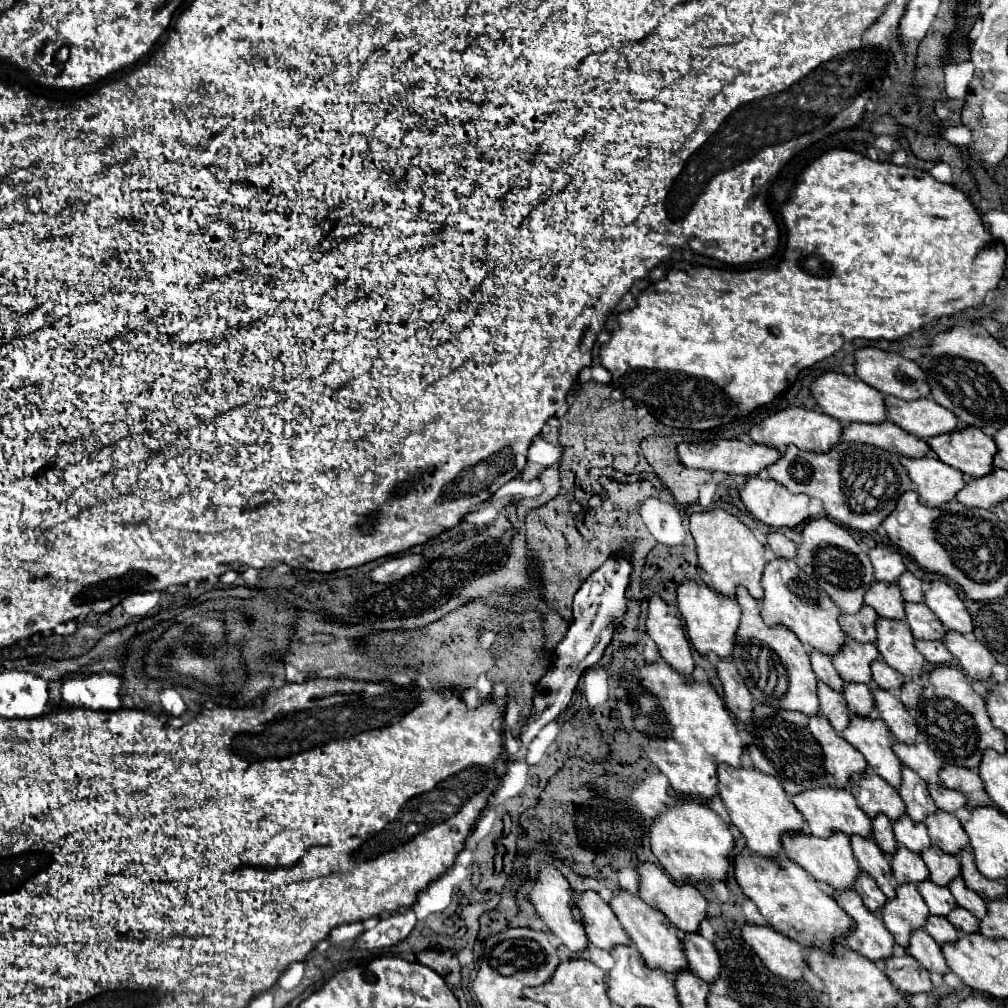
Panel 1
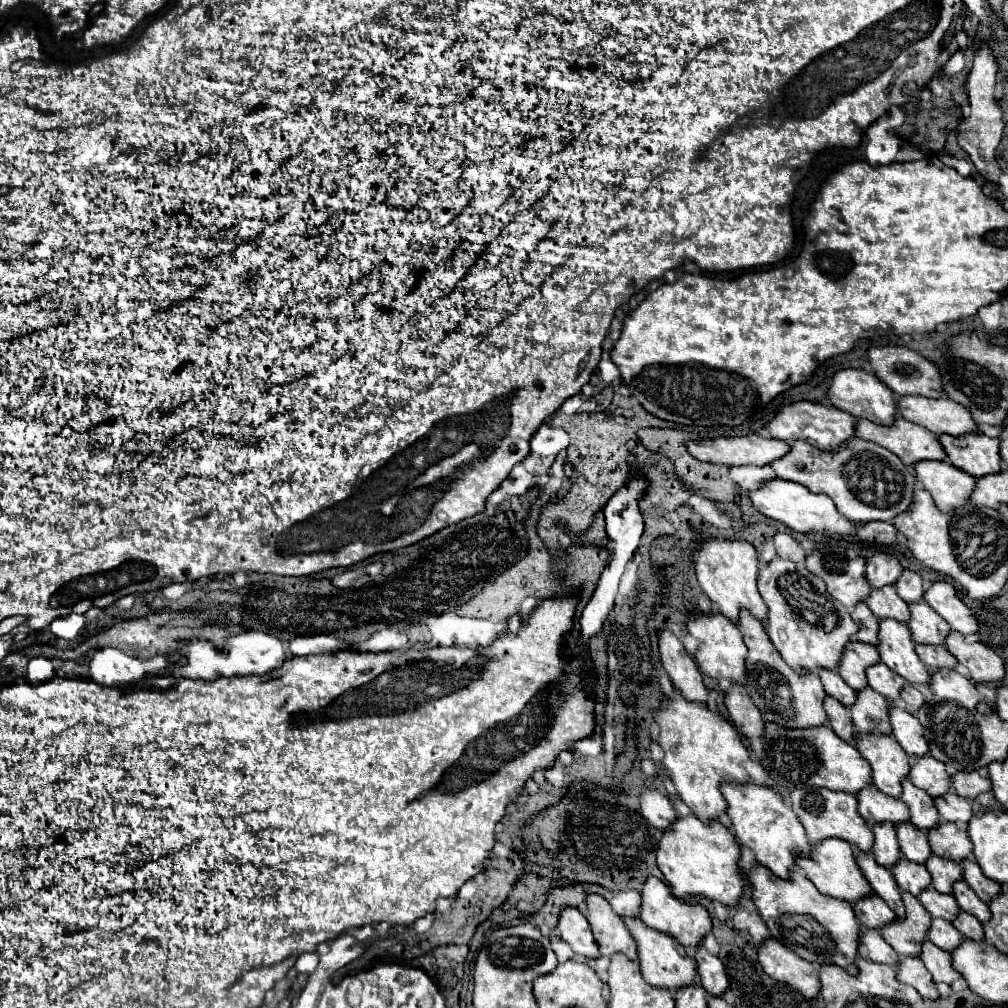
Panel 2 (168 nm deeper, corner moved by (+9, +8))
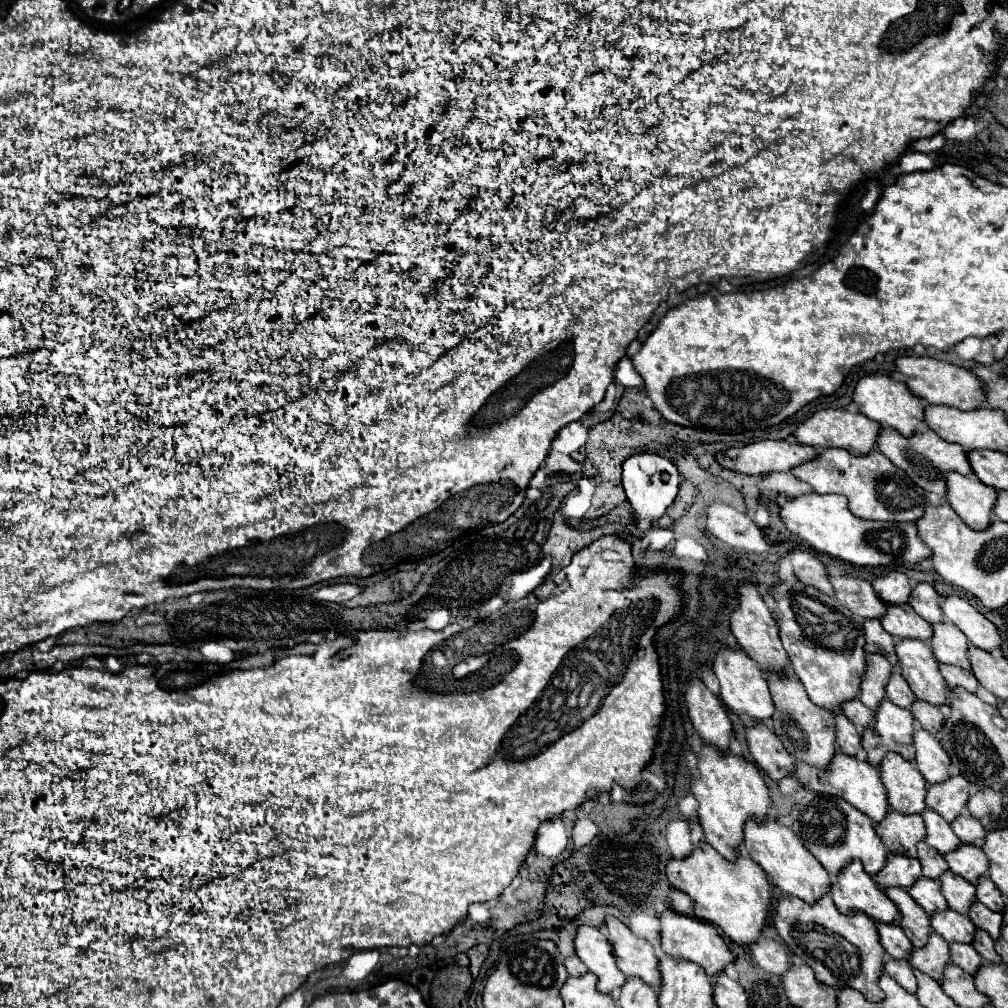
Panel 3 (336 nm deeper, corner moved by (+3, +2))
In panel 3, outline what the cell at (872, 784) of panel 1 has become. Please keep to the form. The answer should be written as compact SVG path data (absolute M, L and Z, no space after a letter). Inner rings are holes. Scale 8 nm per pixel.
M889 810L887 818L877 824L877 834L889 850L917 858L917 842L925 840L927 832L919 814L901 814Z

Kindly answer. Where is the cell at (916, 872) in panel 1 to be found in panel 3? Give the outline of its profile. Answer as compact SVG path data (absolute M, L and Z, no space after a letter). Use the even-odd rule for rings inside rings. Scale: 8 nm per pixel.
M921 878L921 880L917 880L917 882L911 886L911 890L907 890L907 892L913 896L913 900L915 900L927 914L947 910L947 902L945 902L945 898L943 898L943 894L941 894L939 882L935 882L935 880Z

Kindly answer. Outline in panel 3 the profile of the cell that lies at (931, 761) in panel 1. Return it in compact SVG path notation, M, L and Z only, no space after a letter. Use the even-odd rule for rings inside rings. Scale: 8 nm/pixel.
M951 776L943 784L929 786L925 798L927 808L935 810L949 824L961 814L967 800L969 800L969 782L963 776Z

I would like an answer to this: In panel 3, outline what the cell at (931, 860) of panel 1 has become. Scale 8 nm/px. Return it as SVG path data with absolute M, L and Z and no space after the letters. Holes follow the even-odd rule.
M945 872L939 880L941 880L941 892L943 892L949 908L959 914L967 914L971 904L977 900L975 886L953 872Z

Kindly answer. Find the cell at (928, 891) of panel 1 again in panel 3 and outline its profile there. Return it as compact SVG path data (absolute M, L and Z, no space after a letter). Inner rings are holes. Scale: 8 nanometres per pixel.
M953 910L937 912L931 916L931 928L949 944L971 944L975 938L975 926L969 920L969 916L957 914Z

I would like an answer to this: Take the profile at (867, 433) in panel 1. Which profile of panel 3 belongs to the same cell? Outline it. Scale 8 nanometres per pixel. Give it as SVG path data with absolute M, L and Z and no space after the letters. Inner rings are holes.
M883 428L877 440L877 448L897 466L903 468L911 480L915 480L915 484L919 484L919 488L927 490L927 492L935 492L937 496L941 496L945 500L945 476L949 472L959 472L959 474L973 474L973 468L969 464L967 452L959 446L959 444L949 444L943 438L939 438L933 430L921 430L915 432L913 436L905 438L899 432L895 432L893 428Z

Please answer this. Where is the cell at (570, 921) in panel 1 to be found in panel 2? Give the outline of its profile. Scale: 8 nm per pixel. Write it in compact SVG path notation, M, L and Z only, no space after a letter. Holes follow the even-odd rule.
M573 906L561 908L557 930L559 930L559 938L563 942L567 942L575 954L581 954L587 958L599 956L599 950L597 950L597 944L593 940L589 922L579 912L579 908L573 908Z

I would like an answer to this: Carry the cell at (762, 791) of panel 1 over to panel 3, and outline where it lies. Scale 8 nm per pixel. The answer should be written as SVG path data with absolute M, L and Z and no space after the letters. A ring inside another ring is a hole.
M769 820L765 824L747 822L745 848L751 860L755 860L755 864L759 864L767 872L771 882L787 896L797 896L805 902L817 902L831 888L831 876L823 870L823 866L815 860L815 856L807 852L799 836L795 836L791 828L785 828L779 822L769 822Z

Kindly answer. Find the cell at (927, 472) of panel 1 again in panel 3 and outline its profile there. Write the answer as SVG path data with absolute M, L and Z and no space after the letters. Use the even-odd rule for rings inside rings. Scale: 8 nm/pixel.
M947 474L947 500L973 530L987 530L993 522L997 492L973 476Z

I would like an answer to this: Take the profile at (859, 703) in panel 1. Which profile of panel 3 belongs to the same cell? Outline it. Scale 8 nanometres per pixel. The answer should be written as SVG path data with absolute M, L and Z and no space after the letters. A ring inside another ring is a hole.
M883 700L877 714L875 730L863 732L863 748L869 756L871 766L881 766L881 760L887 752L901 754L907 762L915 760L913 746L913 716L909 710L895 706L889 700Z

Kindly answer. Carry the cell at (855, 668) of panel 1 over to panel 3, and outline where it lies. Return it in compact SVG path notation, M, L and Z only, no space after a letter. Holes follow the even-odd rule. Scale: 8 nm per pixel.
M867 654L867 672L863 676L859 700L873 712L877 712L881 700L885 698L885 686L891 676L891 670L893 670L893 666L889 664L889 660L885 656Z

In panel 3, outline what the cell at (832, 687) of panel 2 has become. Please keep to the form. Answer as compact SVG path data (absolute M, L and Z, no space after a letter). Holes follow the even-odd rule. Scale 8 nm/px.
M851 700L849 704L843 704L841 712L843 712L859 730L865 730L865 728L873 728L873 726L875 726L875 712L869 710L867 706L863 706L859 700Z

